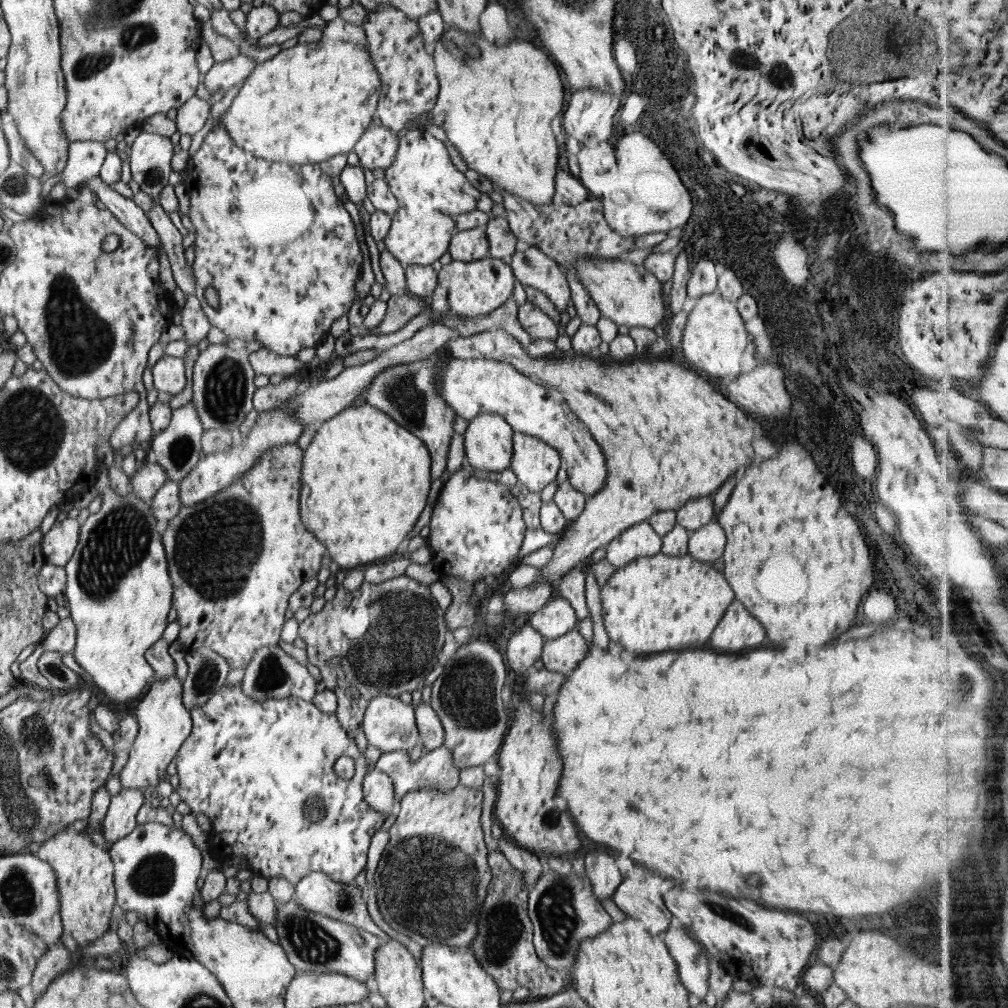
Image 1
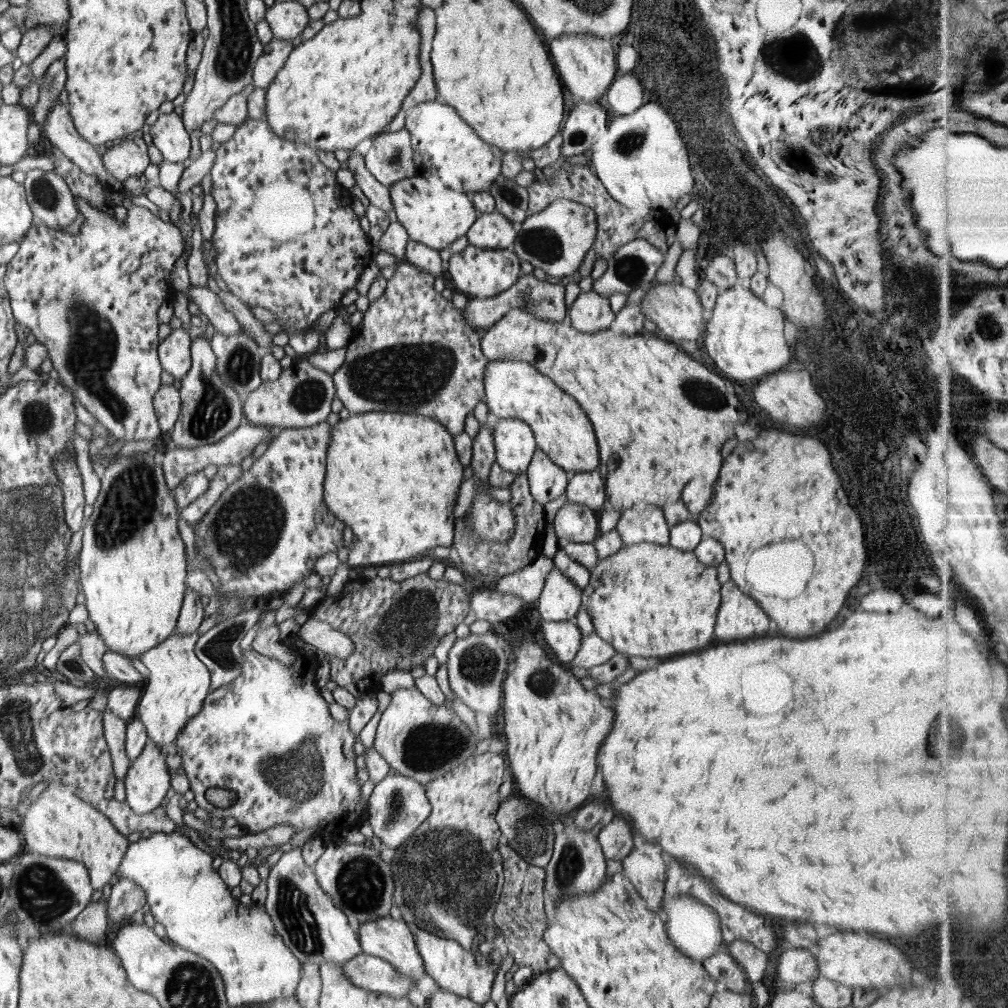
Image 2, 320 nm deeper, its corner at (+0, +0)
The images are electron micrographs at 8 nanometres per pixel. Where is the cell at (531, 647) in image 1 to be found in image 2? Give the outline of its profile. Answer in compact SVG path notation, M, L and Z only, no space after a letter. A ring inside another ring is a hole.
M568 621L542 622L540 636L544 638L550 656L556 654L561 664L568 665L579 651L582 634L576 624Z

